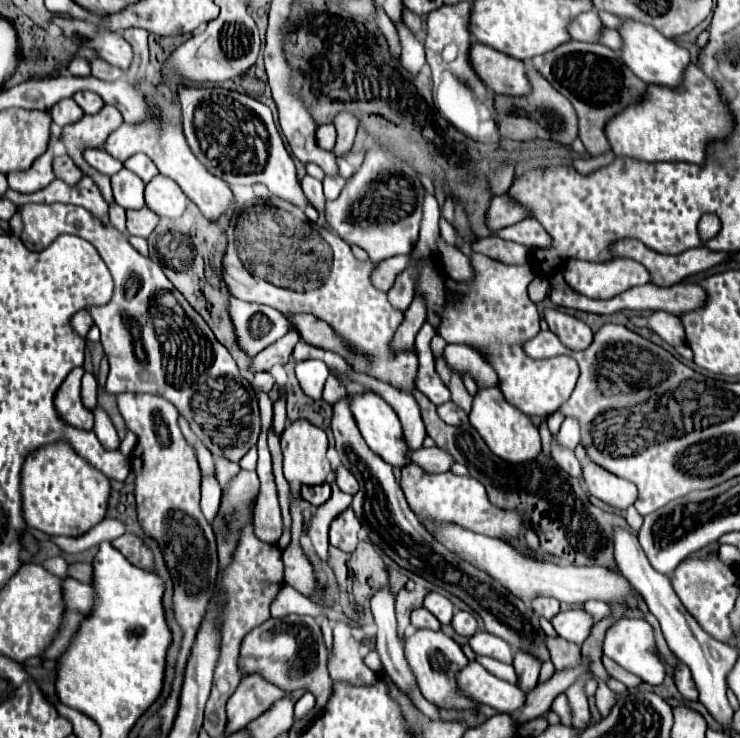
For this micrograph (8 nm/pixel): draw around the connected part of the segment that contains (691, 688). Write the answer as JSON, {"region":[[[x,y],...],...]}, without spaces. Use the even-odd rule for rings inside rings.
{"region":[[[678,663],[678,667],[674,669],[674,683],[676,683],[680,695],[682,695],[686,701],[698,701],[696,683],[694,683],[694,679],[692,679],[690,669],[688,669],[684,663]]]}

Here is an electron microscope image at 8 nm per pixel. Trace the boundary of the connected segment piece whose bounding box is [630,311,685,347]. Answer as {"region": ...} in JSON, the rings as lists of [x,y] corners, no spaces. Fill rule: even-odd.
{"region":[[[654,311],[648,317],[631,317],[637,327],[648,327],[673,347],[685,342],[685,332],[680,317],[668,315],[665,311]]]}

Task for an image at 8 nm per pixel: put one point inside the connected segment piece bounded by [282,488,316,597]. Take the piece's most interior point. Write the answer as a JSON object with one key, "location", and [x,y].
{"location":[298,573]}

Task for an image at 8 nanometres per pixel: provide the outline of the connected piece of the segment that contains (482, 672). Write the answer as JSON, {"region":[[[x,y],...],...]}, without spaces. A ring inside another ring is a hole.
{"region":[[[470,661],[456,675],[456,683],[458,691],[462,691],[474,705],[488,705],[502,713],[512,713],[526,701],[526,693],[516,685],[494,677],[476,661]]]}

